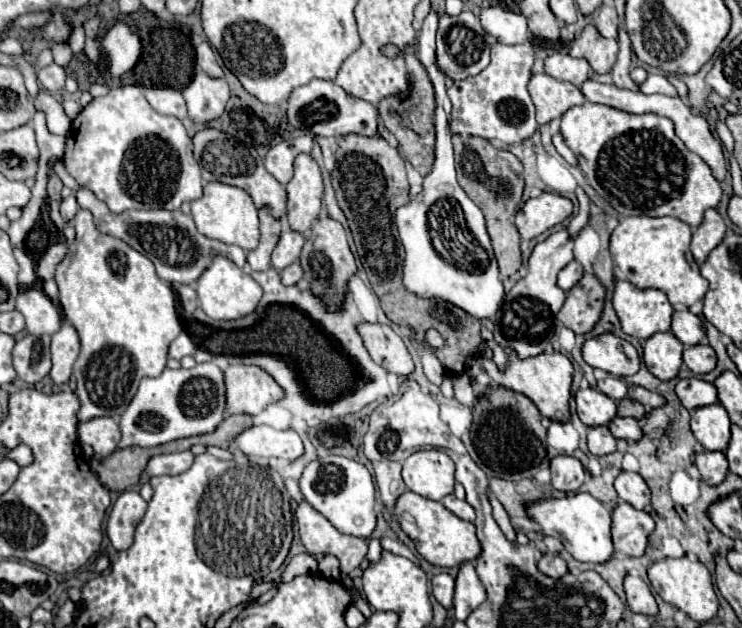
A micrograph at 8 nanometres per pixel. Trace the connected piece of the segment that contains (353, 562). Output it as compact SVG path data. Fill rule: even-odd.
M307 502L299 504L295 518L299 524L301 542L309 554L337 556L341 562L343 574L349 574L363 562L363 558L367 554L367 544L357 536L341 534L327 518L323 518L319 512L311 510L311 506Z

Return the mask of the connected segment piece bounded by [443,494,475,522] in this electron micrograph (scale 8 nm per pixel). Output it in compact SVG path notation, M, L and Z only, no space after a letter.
M453 494L445 496L443 498L443 504L447 510L451 510L455 516L459 516L461 520L469 520L469 522L475 522L475 510L471 508L471 504L467 500L459 500L455 498Z

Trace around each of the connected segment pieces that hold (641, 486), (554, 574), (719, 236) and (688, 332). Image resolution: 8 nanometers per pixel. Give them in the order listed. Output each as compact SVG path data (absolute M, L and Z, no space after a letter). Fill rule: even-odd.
M621 472L615 478L615 490L619 498L629 502L637 510L649 510L649 488L637 472Z
M545 554L545 556L541 556L541 560L537 562L537 568L545 576L549 576L549 578L561 578L563 574L567 574L567 564L557 554Z
M709 208L703 216L703 222L693 230L693 240L691 240L691 254L695 258L697 264L701 264L707 256L707 252L711 252L719 240L723 240L725 236L725 222L719 216L719 212L715 208Z
M679 310L673 312L673 324L671 332L685 344L685 346L695 346L705 340L705 326L699 316L691 314L689 310Z

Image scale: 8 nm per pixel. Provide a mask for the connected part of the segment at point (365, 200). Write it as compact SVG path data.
M347 134L347 136L341 136L339 142L337 142L337 162L339 162L339 170L341 170L341 186L345 190L345 196L343 198L337 198L339 200L339 206L343 208L347 220L349 220L349 228L353 232L353 238L355 238L355 244L357 244L357 252L361 256L361 262L367 270L367 278L375 290L375 294L379 296L381 300L381 308L383 312L387 314L389 320L393 320L395 324L399 326L411 326L417 330L419 334L419 342L425 344L425 330L427 328L435 328L441 332L443 340L445 340L445 346L441 350L431 350L435 352L435 356L441 360L443 368L447 374L453 374L453 372L461 372L465 368L465 360L467 356L471 354L477 354L479 352L479 346L481 346L481 324L477 318L473 318L471 314L463 312L461 308L455 308L453 304L449 306L445 302L445 308L441 308L441 302L439 300L423 300L423 298L417 298L417 296L411 296L403 284L401 284L401 266L403 266L403 246L399 244L399 234L397 234L397 228L395 228L395 210L403 204L409 202L409 182L407 182L407 172L405 172L405 160L401 158L401 154L389 146L387 140L383 140L381 136L361 136L361 134Z

